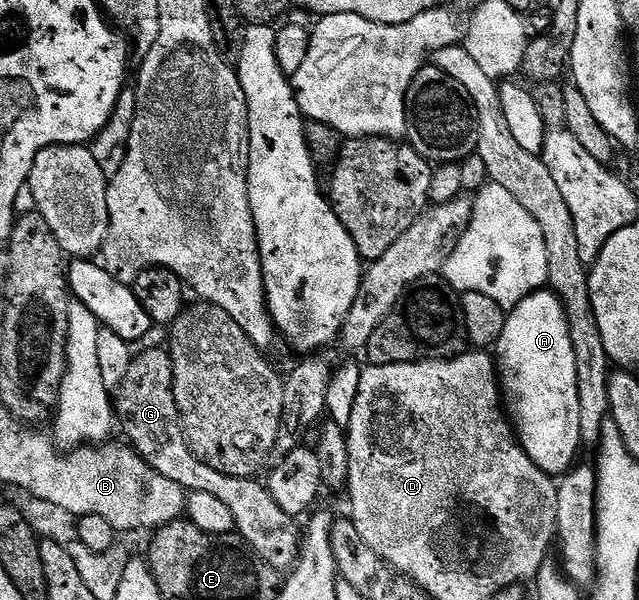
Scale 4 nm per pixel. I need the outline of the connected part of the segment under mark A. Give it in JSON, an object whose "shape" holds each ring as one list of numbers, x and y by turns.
{"shape":[[532,293,518,303,504,319,504,330,494,346,498,380,502,386,502,401,512,422,520,446,553,479,559,478,577,464,576,452,582,449,578,423,578,367,574,367,574,343,570,343,570,327,564,304,555,293]]}

